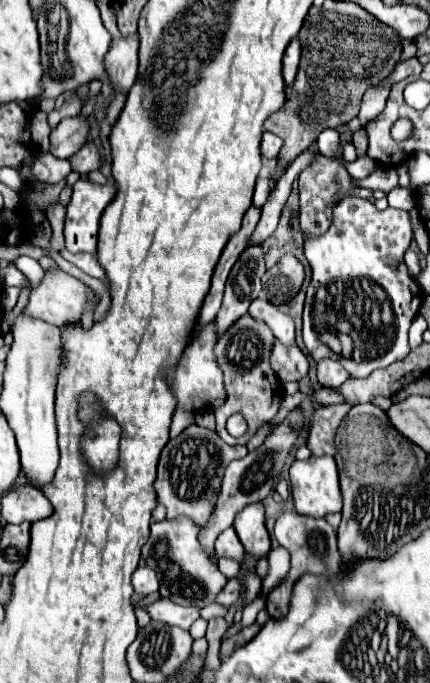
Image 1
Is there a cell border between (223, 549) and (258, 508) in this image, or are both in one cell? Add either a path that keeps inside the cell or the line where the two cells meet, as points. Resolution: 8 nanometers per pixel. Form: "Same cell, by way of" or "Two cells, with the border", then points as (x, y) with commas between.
Two cells, with the border (233, 527), (234, 530), (236, 530), (236, 534), (238, 535), (238, 538), (241, 540), (241, 543), (244, 545), (245, 551), (247, 553)

